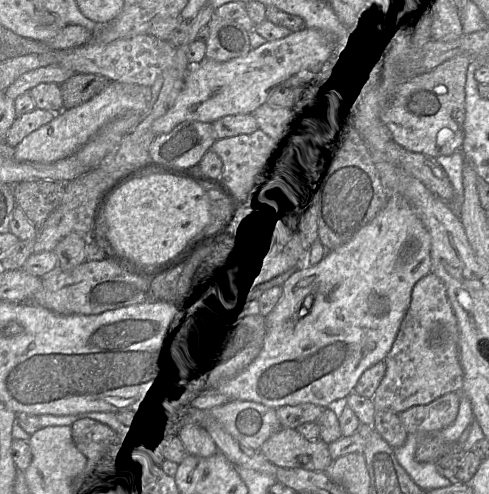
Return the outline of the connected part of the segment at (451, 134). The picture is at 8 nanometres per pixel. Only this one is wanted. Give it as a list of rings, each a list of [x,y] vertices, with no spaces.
[[[457,56],[401,84],[384,116],[393,140],[411,152],[437,158],[462,151],[465,122],[467,56]]]

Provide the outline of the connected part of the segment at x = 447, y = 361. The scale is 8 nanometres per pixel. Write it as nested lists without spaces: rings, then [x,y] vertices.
[[[430,272],[429,274],[421,278],[413,287],[410,306],[403,318],[395,341],[393,342],[393,345],[389,353],[387,354],[383,361],[386,366],[385,375],[383,376],[378,388],[376,389],[372,397],[376,410],[389,411],[399,415],[400,413],[404,412],[405,410],[413,406],[429,404],[432,401],[450,392],[461,392],[464,373],[462,366],[460,364],[458,342],[459,342],[459,327],[456,316],[453,312],[452,306],[447,296],[446,287],[439,277],[437,277],[433,272]]]

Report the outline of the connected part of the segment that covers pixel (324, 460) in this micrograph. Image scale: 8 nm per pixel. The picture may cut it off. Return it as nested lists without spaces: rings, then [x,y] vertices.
[[[281,428],[263,443],[259,452],[278,468],[326,472],[334,461],[328,444],[306,440],[295,429]]]

